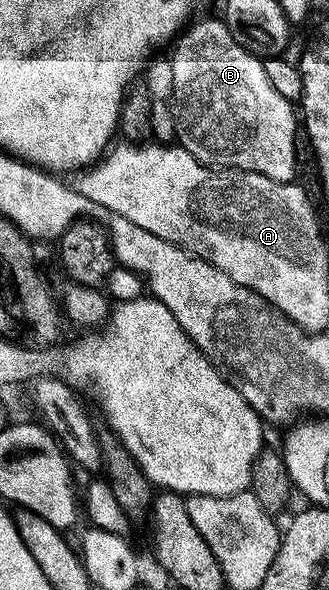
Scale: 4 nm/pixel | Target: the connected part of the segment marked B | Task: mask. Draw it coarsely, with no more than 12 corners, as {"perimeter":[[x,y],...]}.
{"perimeter":[[223,20],[175,39],[176,142],[297,177],[293,103]]}

